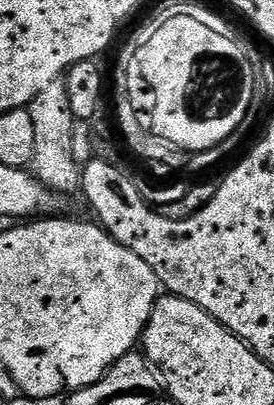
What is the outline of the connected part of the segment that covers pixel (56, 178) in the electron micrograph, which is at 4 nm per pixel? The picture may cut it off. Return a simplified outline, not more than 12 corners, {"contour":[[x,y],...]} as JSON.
{"contour":[[63,81],[38,92],[31,169],[68,196],[82,186],[74,160],[70,96]]}

